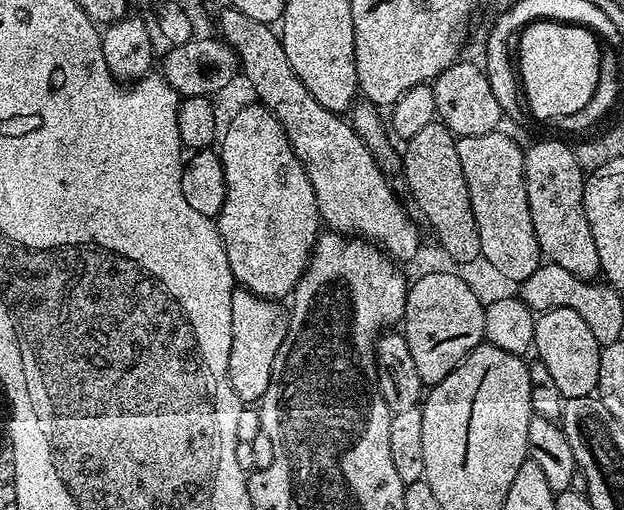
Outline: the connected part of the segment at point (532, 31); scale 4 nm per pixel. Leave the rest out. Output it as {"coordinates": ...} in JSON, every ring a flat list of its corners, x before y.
{"coordinates":[[539,20,520,31,515,52,519,84,528,112,541,121,556,123,560,116,572,115,586,106,599,80,602,46,598,36,581,25]]}

